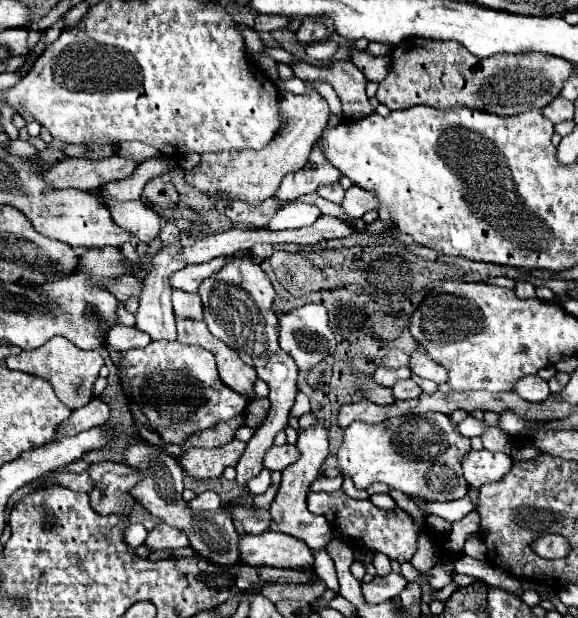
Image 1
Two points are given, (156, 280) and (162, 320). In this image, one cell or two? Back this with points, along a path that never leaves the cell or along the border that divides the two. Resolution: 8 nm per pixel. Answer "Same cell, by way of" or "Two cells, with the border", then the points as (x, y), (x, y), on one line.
Same cell, by way of (158, 314)

